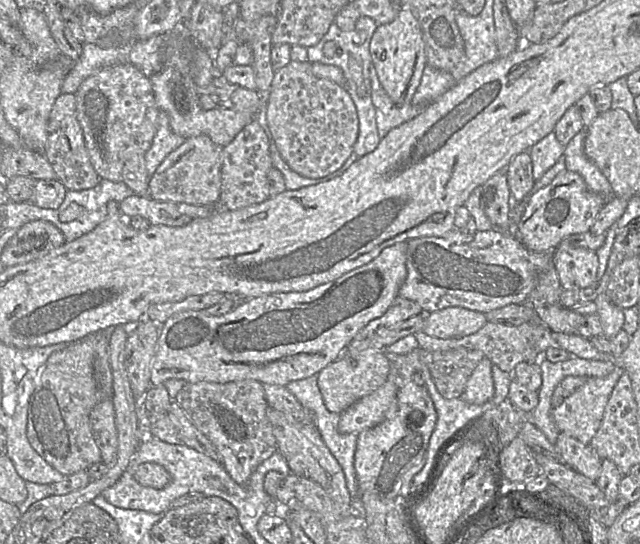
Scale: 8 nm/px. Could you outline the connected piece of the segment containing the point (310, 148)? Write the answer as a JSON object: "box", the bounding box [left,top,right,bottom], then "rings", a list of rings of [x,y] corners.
{"box":[264,61,359,179],"rings":[[[291,61],[289,64],[276,71],[269,91],[264,95],[264,103],[266,105],[266,119],[275,145],[287,165],[299,175],[311,179],[318,179],[328,176],[329,174],[340,169],[353,152],[353,147],[357,141],[359,133],[359,120],[355,103],[343,86],[337,85],[328,79],[315,76],[311,71],[310,62]]]}

